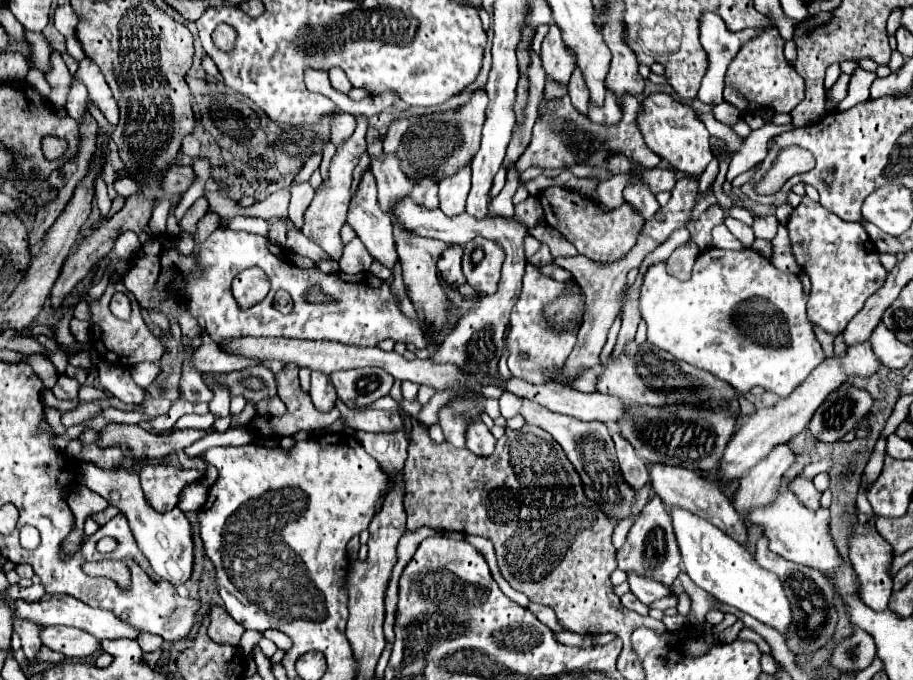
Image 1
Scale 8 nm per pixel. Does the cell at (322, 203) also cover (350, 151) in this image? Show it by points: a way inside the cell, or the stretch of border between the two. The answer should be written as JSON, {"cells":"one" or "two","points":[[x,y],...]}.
{"cells":"one","points":[[337,179]]}

